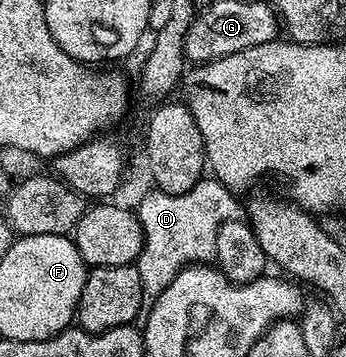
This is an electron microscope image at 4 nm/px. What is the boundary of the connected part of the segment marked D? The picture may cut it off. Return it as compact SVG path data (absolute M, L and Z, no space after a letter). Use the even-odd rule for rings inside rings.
M203 178L191 190L183 194L167 194L160 190L152 190L141 200L141 205L136 205L135 211L139 222L143 226L145 241L143 250L139 254L136 268L139 270L139 282L143 286L143 305L151 306L171 286L171 282L184 268L190 264L209 262L214 259L215 249L213 247L213 237L223 226L223 222L228 220L239 220L243 216L243 204L240 204L236 195L222 190L221 183L215 178Z

